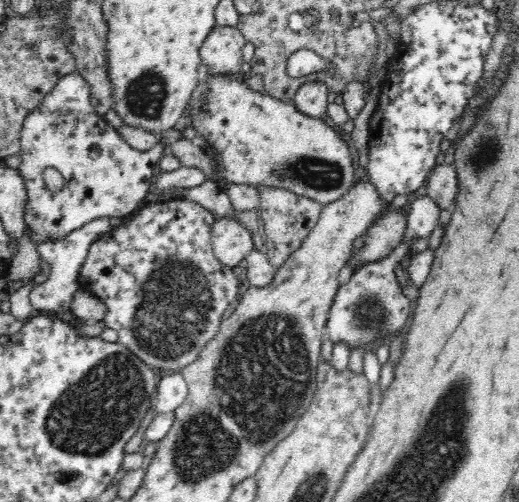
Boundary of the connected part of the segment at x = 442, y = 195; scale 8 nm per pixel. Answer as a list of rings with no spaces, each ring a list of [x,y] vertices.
[[[440,161],[428,176],[422,192],[430,196],[441,209],[452,206],[458,192],[457,176],[453,166]]]

